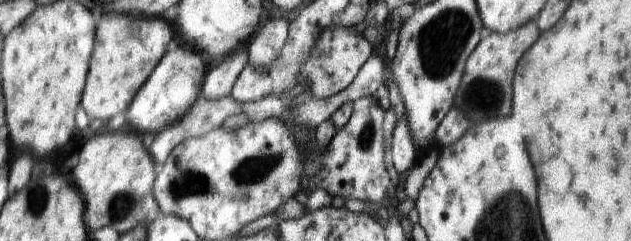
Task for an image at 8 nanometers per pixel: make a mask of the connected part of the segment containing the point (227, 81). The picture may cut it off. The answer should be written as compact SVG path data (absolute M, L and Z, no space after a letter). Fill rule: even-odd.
M241 50L223 58L221 61L214 63L208 71L207 80L204 81L203 91L204 96L210 100L218 100L218 98L228 98L231 95L231 90L240 72L246 68L247 52Z

